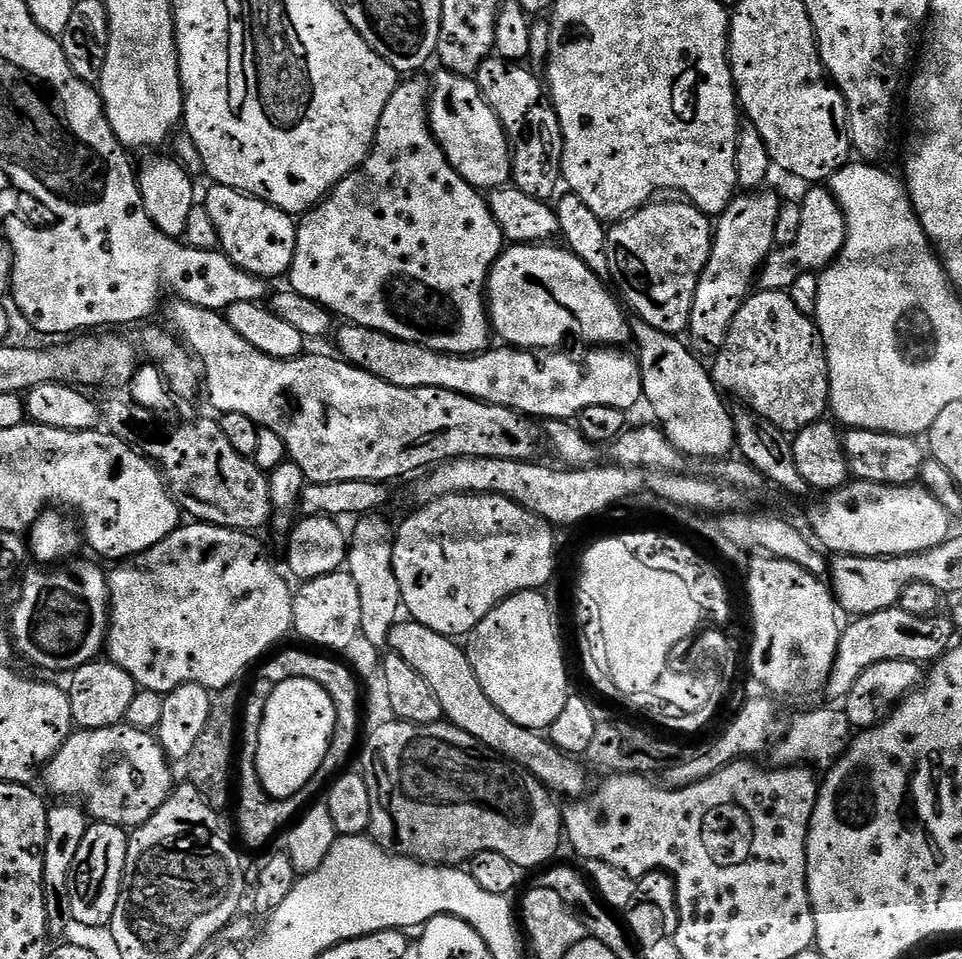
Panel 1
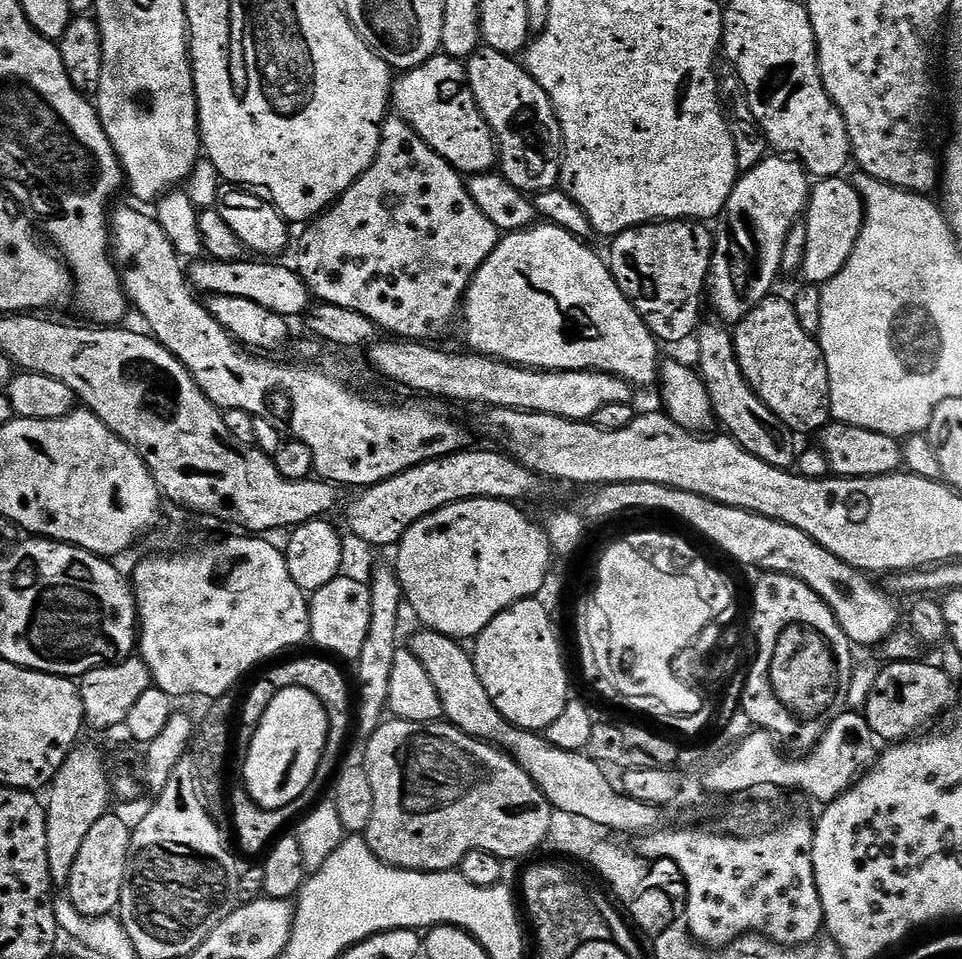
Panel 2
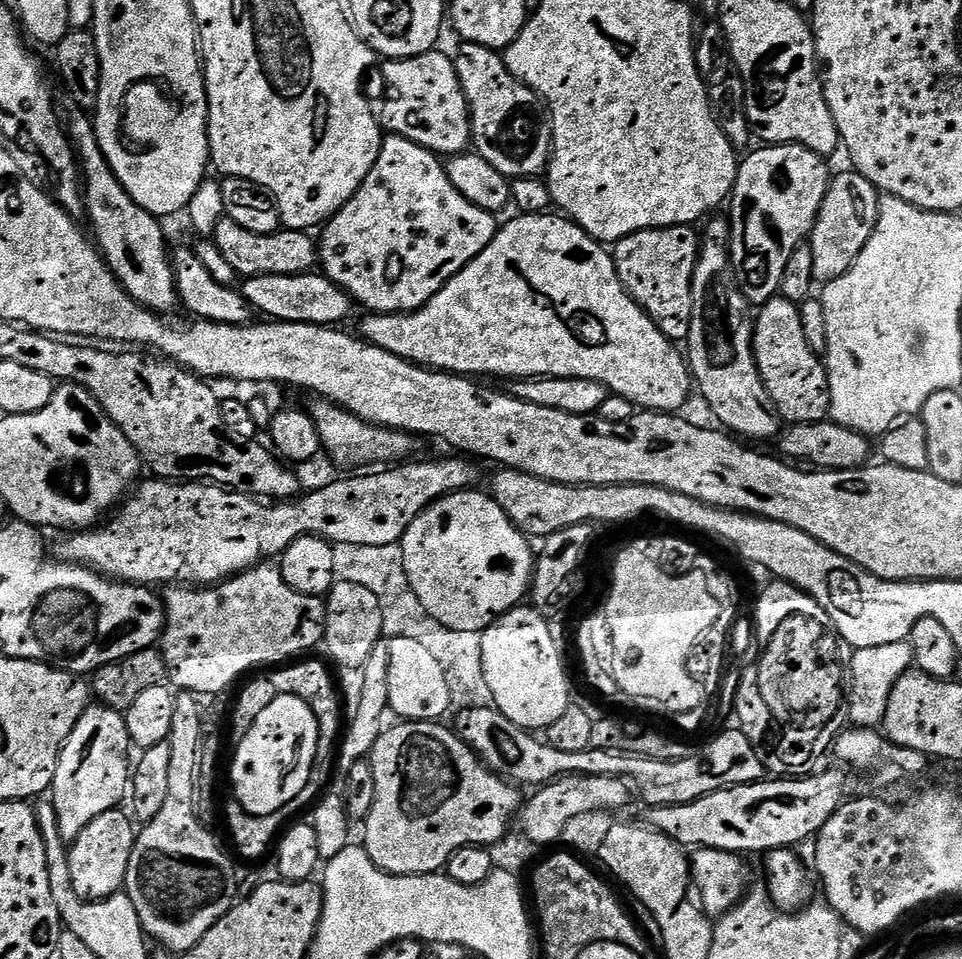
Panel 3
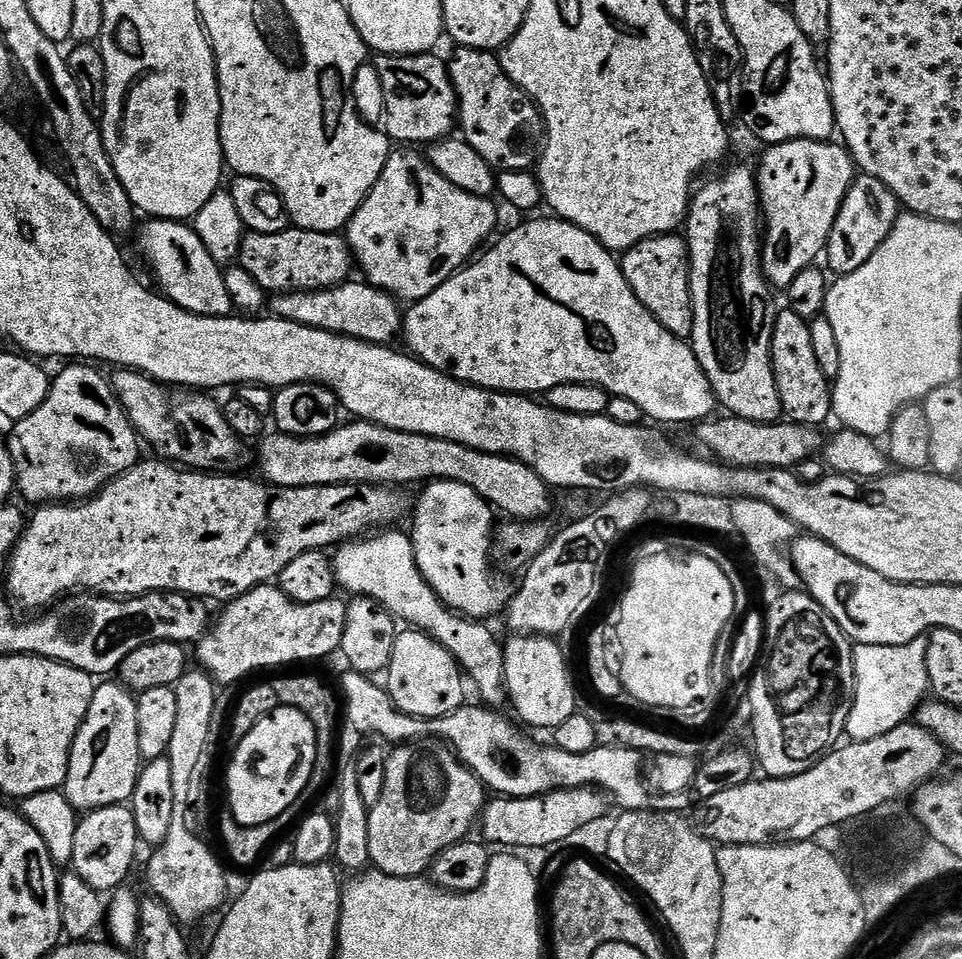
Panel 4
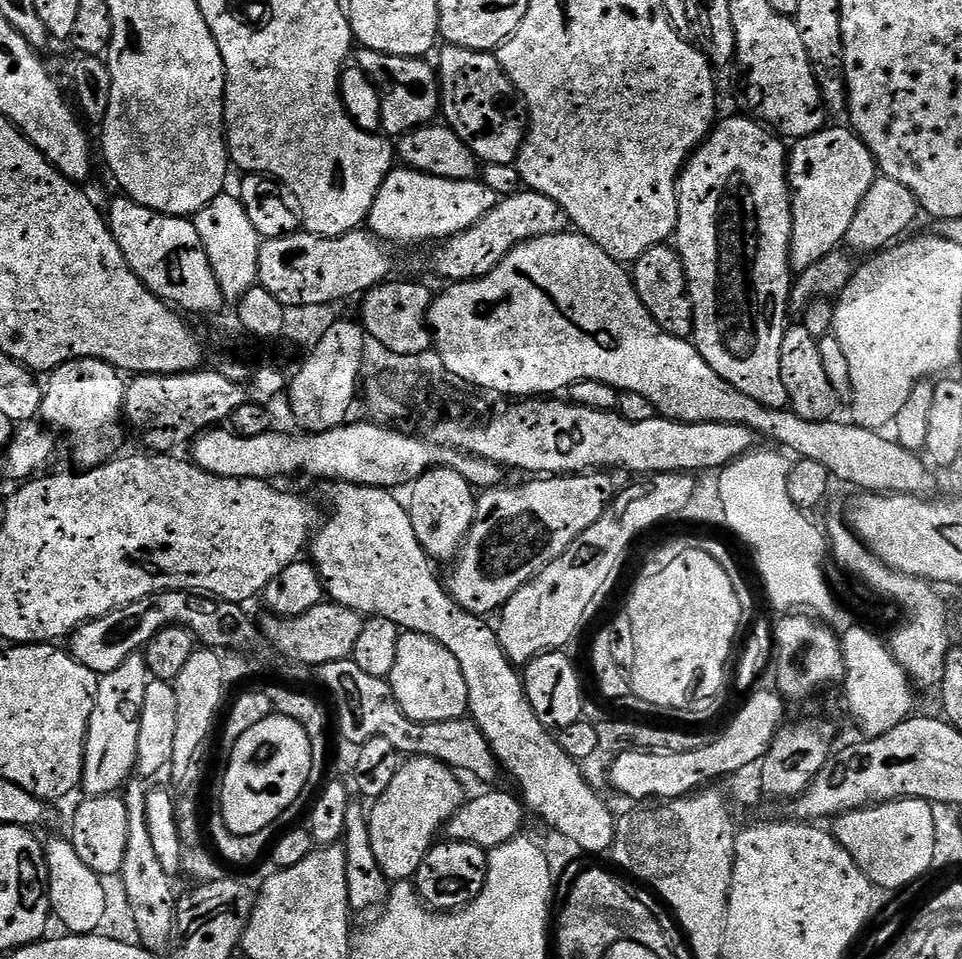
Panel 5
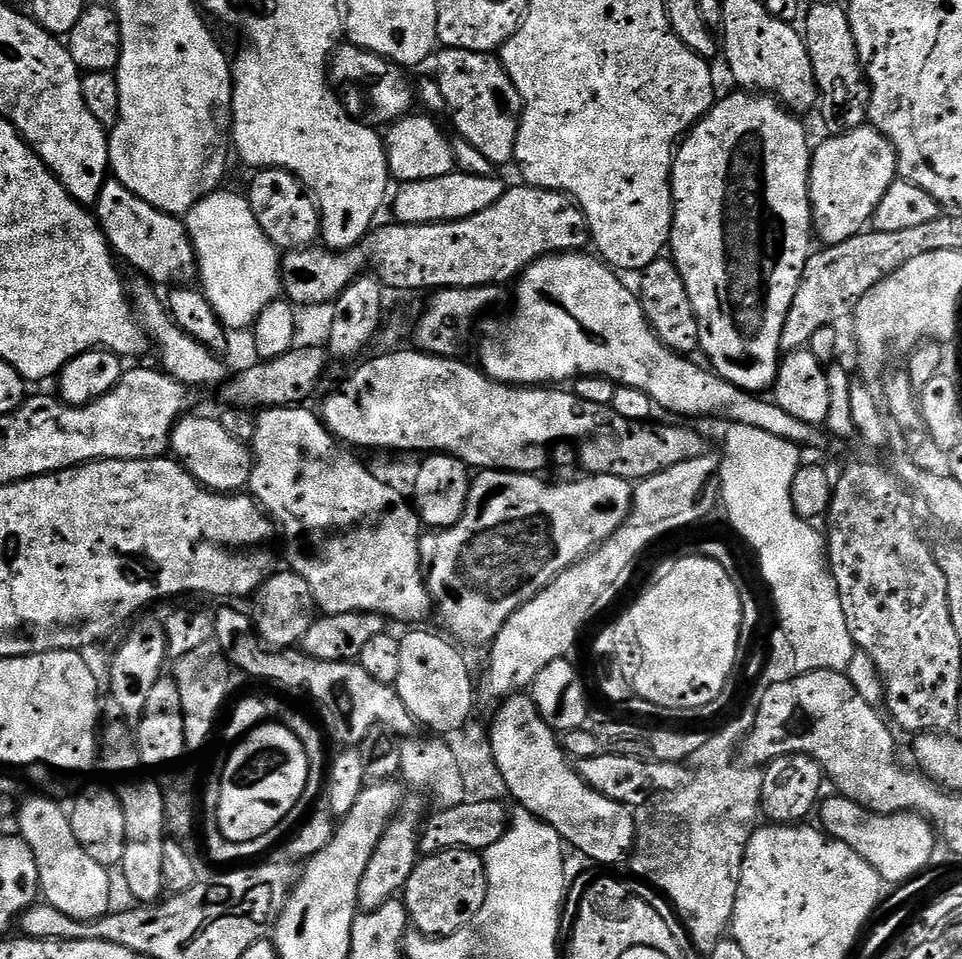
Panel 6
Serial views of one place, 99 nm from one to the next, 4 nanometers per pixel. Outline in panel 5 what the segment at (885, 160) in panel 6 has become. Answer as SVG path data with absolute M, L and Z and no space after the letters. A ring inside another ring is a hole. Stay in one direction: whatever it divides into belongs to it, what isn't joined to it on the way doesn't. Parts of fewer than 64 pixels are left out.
M825 126L791 145L788 188L792 192L792 271L799 274L837 251L847 241L850 222L866 198L866 190L878 179L876 159L851 127Z

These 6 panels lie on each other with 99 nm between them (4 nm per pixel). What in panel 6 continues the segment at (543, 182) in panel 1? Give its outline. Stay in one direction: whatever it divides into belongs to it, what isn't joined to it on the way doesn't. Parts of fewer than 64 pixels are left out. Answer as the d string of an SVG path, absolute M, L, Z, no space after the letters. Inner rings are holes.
M441 47L435 53L434 77L445 99L446 115L456 127L455 135L474 146L495 166L501 166L516 155L516 139L524 103L508 76L503 63L495 55L465 48Z

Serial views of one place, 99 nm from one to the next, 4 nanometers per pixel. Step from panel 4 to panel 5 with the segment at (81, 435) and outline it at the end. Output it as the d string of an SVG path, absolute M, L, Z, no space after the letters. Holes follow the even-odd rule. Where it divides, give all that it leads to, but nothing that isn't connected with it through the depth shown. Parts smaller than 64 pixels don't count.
M71 360L55 368L47 380L43 385L39 419L57 433L72 435L72 456L80 463L79 467L98 468L117 459L124 444L125 428L122 411L126 380L120 369L104 360Z

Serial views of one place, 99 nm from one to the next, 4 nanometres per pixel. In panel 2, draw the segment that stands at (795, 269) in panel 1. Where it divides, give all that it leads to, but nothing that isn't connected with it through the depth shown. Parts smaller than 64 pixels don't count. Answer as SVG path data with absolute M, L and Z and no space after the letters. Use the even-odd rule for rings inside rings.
M824 178L811 189L806 219L806 254L799 275L803 283L825 285L850 258L864 225L864 203L855 183L845 178Z

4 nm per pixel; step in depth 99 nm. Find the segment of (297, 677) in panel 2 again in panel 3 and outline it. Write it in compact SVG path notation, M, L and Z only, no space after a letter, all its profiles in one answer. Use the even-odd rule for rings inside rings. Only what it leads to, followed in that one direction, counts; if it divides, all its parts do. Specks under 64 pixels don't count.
M300 658L287 666L280 666L271 673L270 678L274 682L274 690L281 696L297 696L311 703L314 714L318 718L318 754L314 769L315 787L329 787L333 779L334 769L338 764L338 745L342 740L342 720L340 724L340 696L336 693L336 680L332 672L320 660L308 660L312 658ZM297 663L297 664L296 664ZM289 667L289 668L288 668Z

